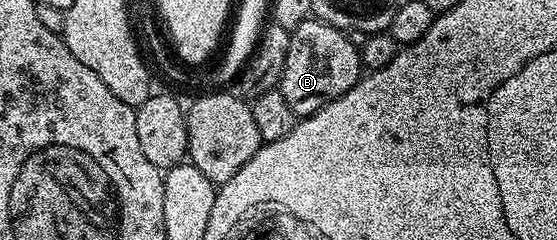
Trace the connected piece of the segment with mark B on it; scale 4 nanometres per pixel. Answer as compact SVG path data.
M303 21L297 29L291 30L291 35L290 51L286 51L278 88L286 103L290 103L290 111L303 119L326 108L360 82L360 51L357 42L352 42L353 38L345 30L336 29L324 21Z

